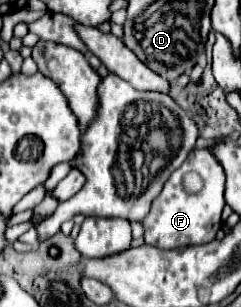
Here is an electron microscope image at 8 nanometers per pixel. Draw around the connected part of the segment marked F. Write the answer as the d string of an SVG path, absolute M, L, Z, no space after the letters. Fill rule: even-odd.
M210 148L190 150L186 162L168 178L164 190L152 202L150 214L144 218L144 242L158 248L174 248L214 240L222 228L224 180L222 164L210 154Z

